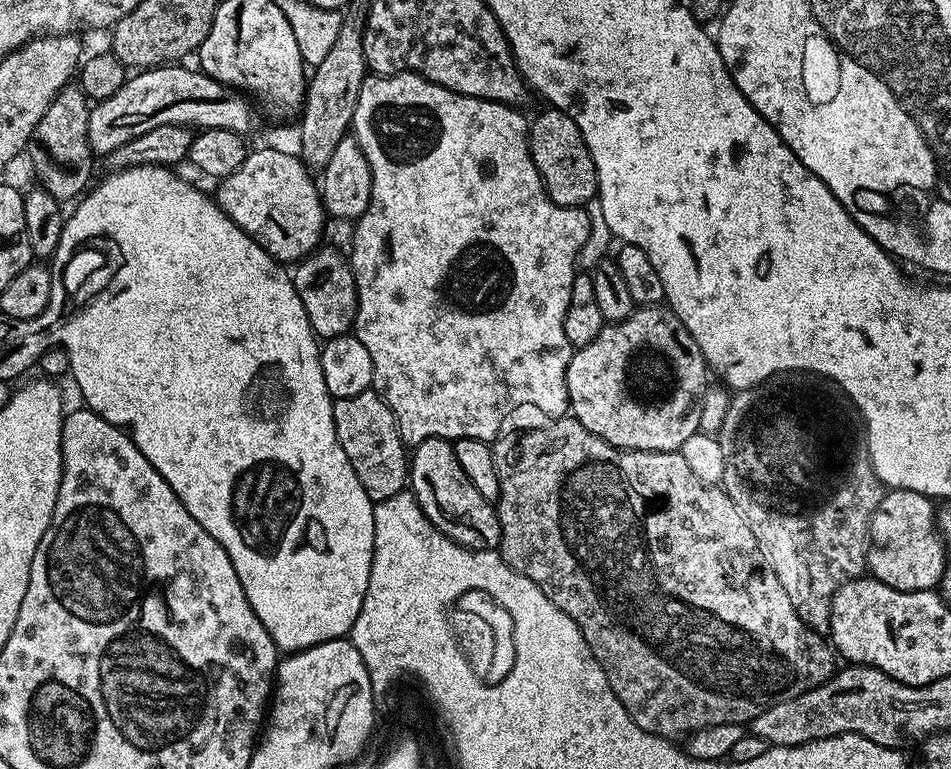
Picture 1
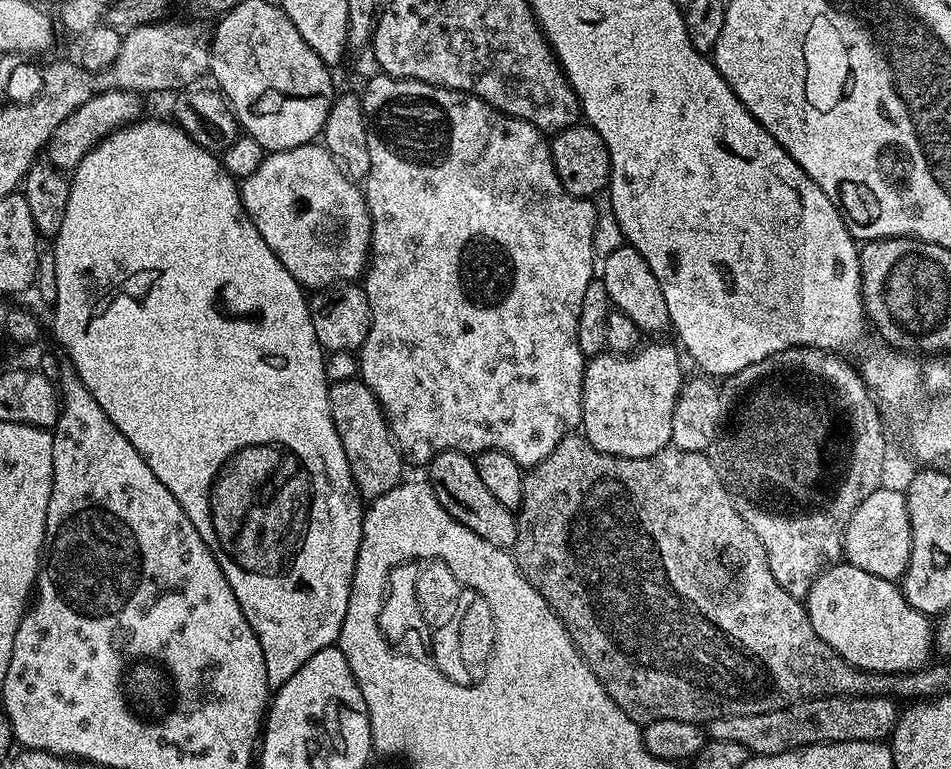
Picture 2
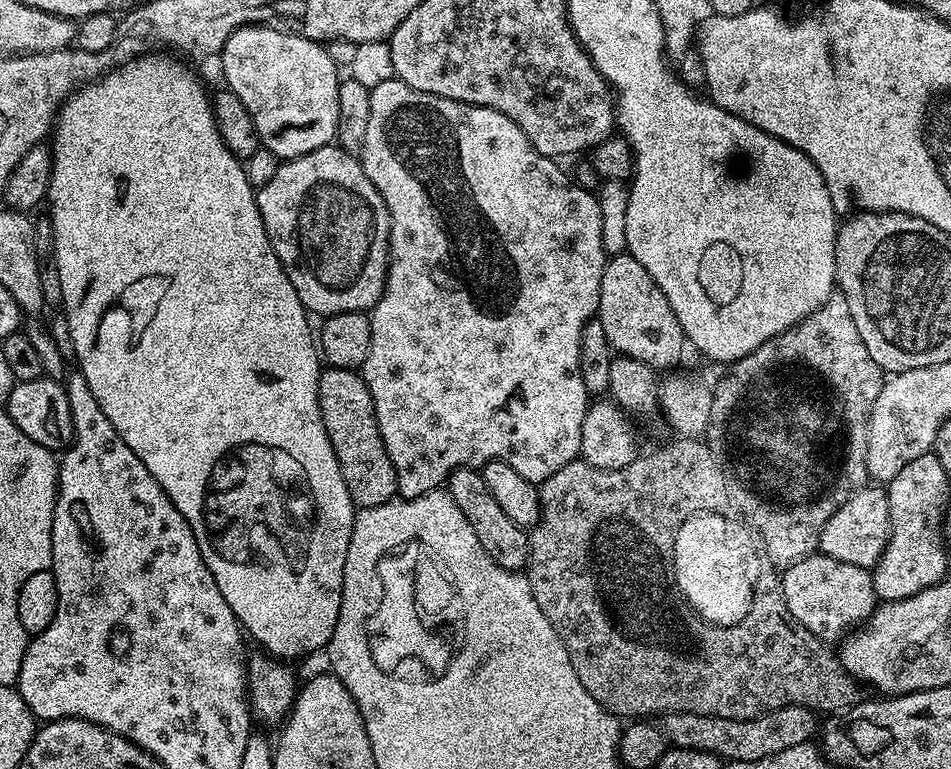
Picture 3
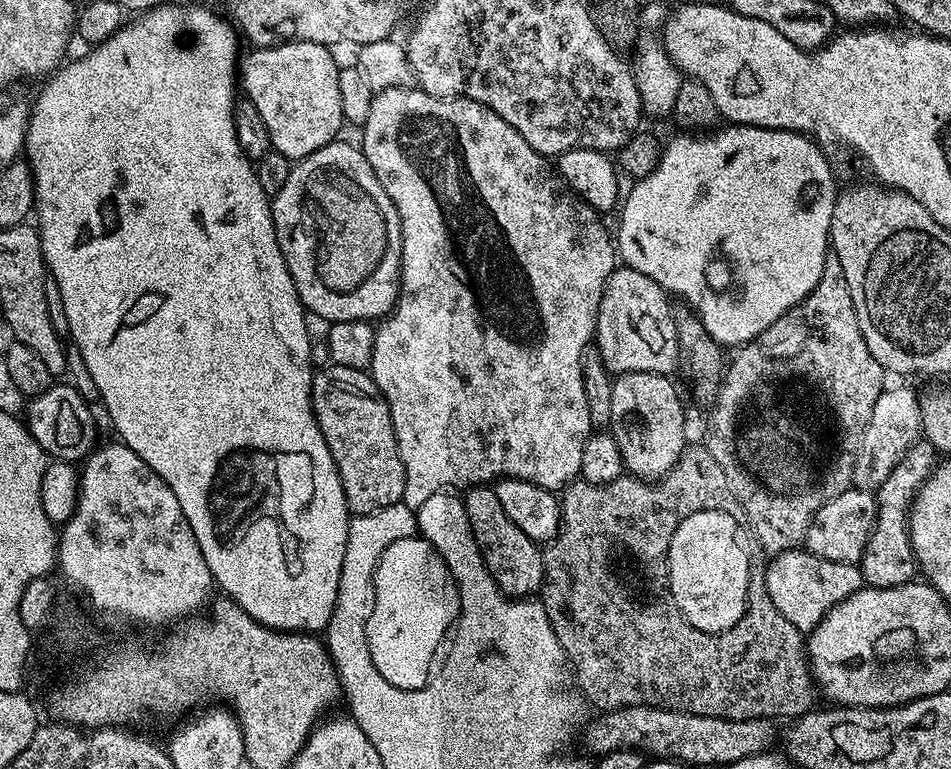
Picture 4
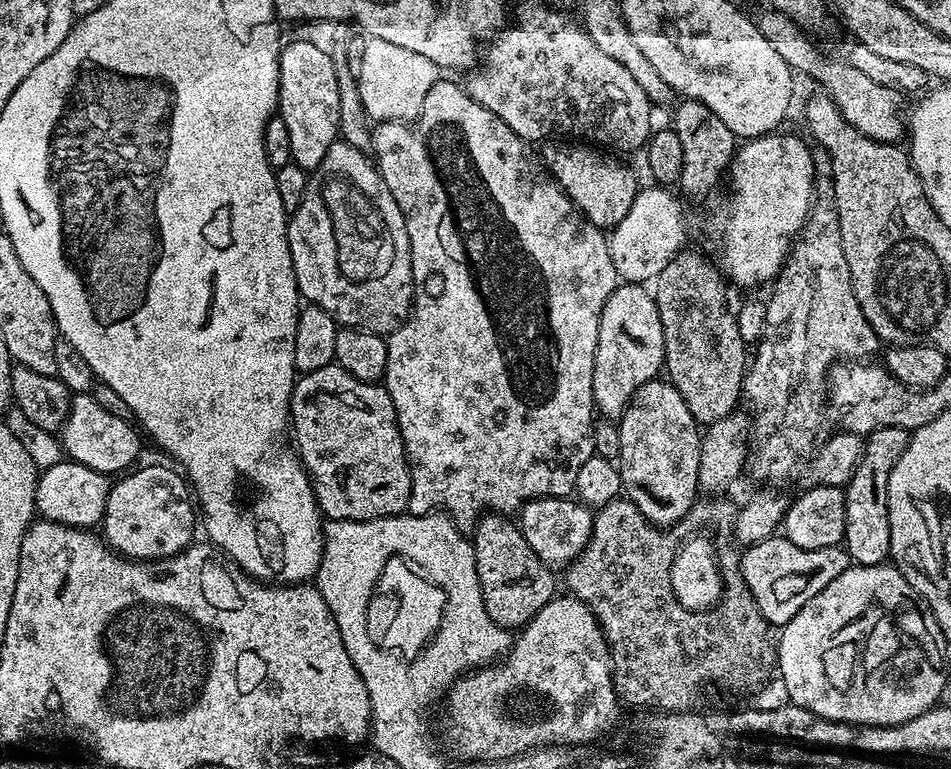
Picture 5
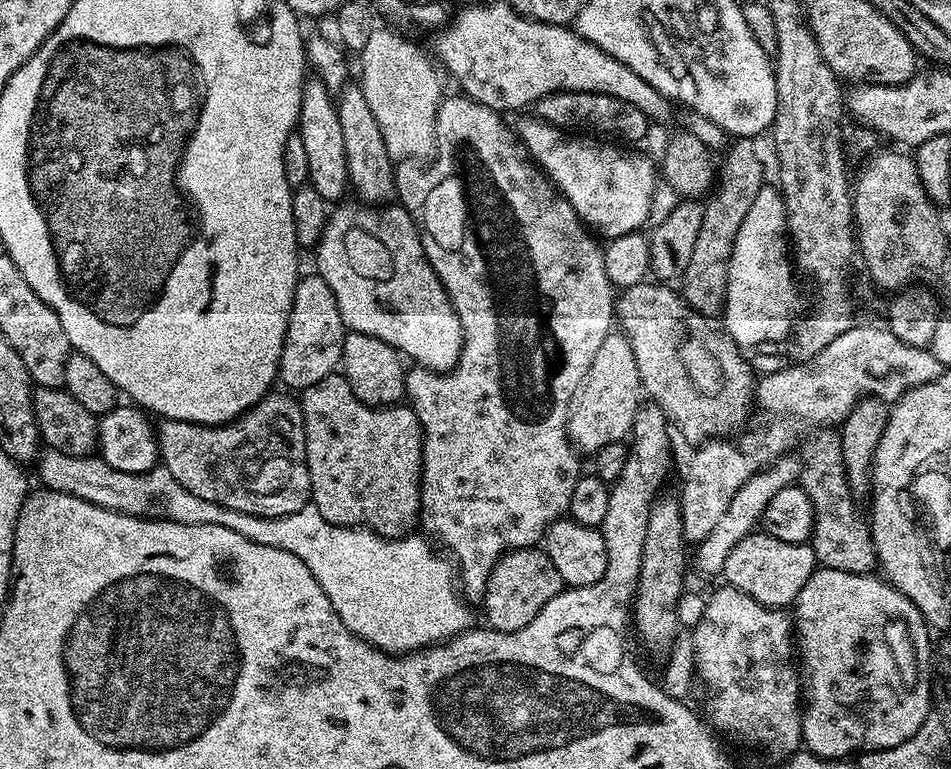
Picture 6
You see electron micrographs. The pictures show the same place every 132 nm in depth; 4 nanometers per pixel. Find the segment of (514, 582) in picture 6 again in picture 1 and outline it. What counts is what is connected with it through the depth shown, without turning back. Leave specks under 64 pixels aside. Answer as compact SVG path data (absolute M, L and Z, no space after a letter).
M430 438L415 445L410 452L410 491L418 506L434 522L444 536L450 537L463 548L496 550L500 546L500 517L493 501L478 494L474 482L466 478L466 470L458 466L458 454L453 441Z

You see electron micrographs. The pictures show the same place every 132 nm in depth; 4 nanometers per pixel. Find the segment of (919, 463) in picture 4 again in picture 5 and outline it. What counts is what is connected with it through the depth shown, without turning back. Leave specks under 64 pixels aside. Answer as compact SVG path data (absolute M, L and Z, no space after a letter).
M876 428L864 440L864 453L858 462L855 474L844 488L846 502L846 530L842 547L848 552L852 564L874 566L889 559L890 514L888 513L888 491L890 470L902 458L908 445L910 432L905 428Z

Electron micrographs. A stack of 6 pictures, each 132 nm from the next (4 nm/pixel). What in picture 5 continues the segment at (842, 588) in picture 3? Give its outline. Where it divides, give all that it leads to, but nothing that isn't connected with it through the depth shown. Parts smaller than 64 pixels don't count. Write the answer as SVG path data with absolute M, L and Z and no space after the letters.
M773 534L766 540L749 544L743 549L740 557L740 573L750 586L750 594L754 594L754 602L758 602L758 610L768 619L769 625L783 626L814 598L838 574L842 574L850 566L848 552L842 546L835 548L819 548L818 550L802 550L802 546L794 546L783 535Z

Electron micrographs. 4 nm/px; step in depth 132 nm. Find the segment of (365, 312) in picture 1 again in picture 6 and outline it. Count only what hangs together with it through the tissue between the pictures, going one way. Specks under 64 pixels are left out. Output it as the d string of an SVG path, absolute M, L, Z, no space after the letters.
M445 95L437 110L436 147L430 160L432 165L423 172L419 168L419 163L400 162L395 165L395 177L399 203L412 213L416 227L420 229L424 256L430 262L434 274L438 274L448 295L448 301L458 314L464 335L464 348L460 352L460 360L451 372L438 373L419 366L409 367L404 377L404 391L414 414L418 414L418 422L424 431L424 470L420 476L420 524L429 537L440 535L439 547L454 557L454 564L458 569L458 587L464 599L469 602L480 602L484 599L490 574L501 556L505 552L515 552L517 548L539 545L544 539L544 531L568 511L570 494L574 494L574 486L582 474L579 460L581 457L568 438L568 413L576 393L588 377L588 371L594 362L594 354L598 354L598 346L602 346L608 333L613 331L614 289L606 274L604 248L596 245L597 237L580 219L574 206L570 206L567 198L545 176L543 168L520 143L519 135L504 125L505 117L493 108L482 106L469 96L455 95Z

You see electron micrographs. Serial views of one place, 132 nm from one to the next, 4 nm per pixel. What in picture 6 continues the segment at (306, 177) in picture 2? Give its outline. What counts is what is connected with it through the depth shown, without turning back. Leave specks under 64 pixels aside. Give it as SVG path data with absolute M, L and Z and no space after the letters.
M337 203L331 209L328 221L324 223L324 230L314 249L314 268L334 292L345 329L348 332L361 332L374 338L382 338L382 342L396 349L401 357L409 361L412 359L419 367L428 368L431 372L451 372L460 360L460 352L464 348L462 326L454 306L448 301L438 274L434 274L430 262L424 256L420 229L416 227L412 213L403 206L344 203Z

